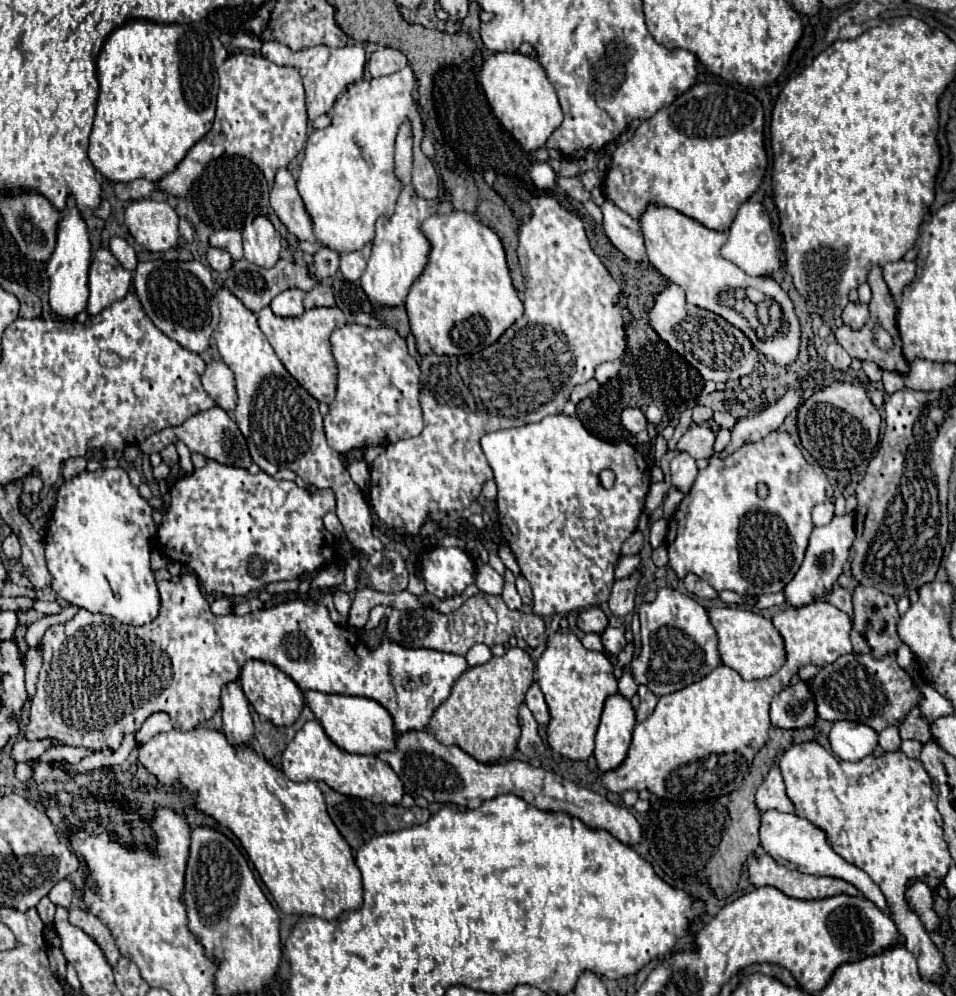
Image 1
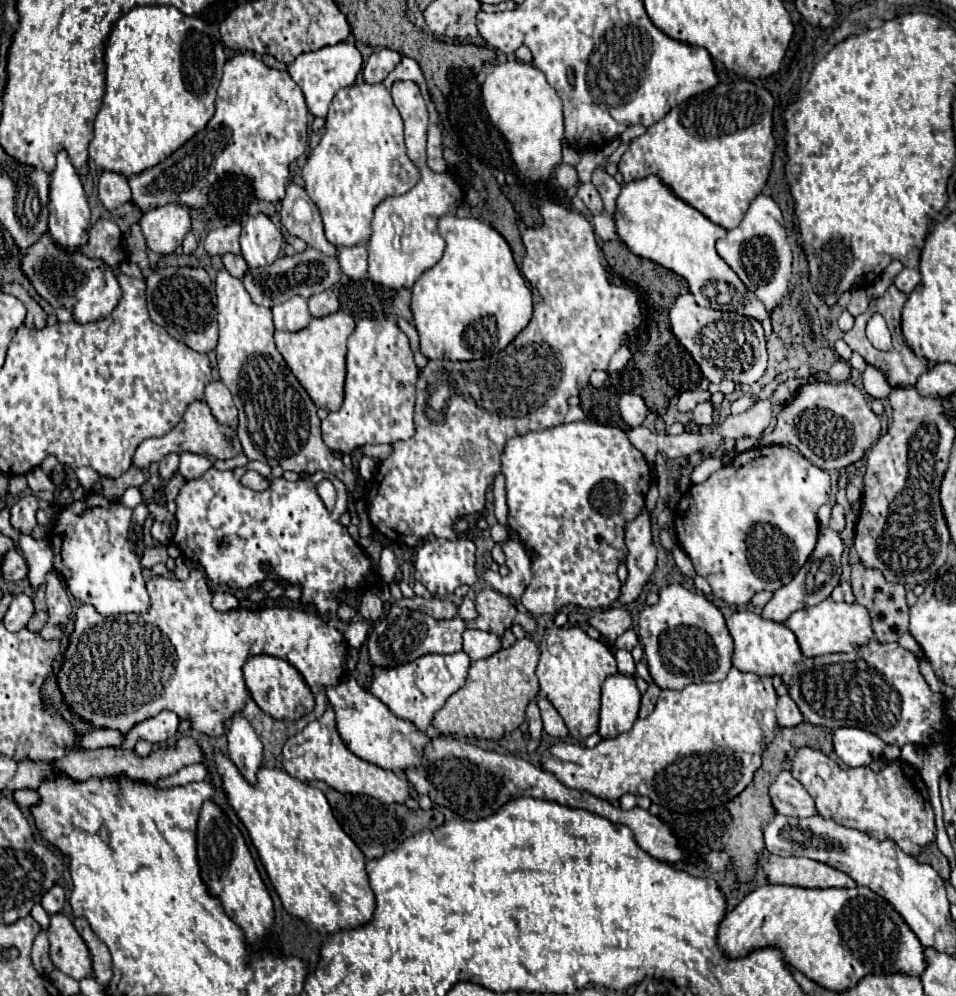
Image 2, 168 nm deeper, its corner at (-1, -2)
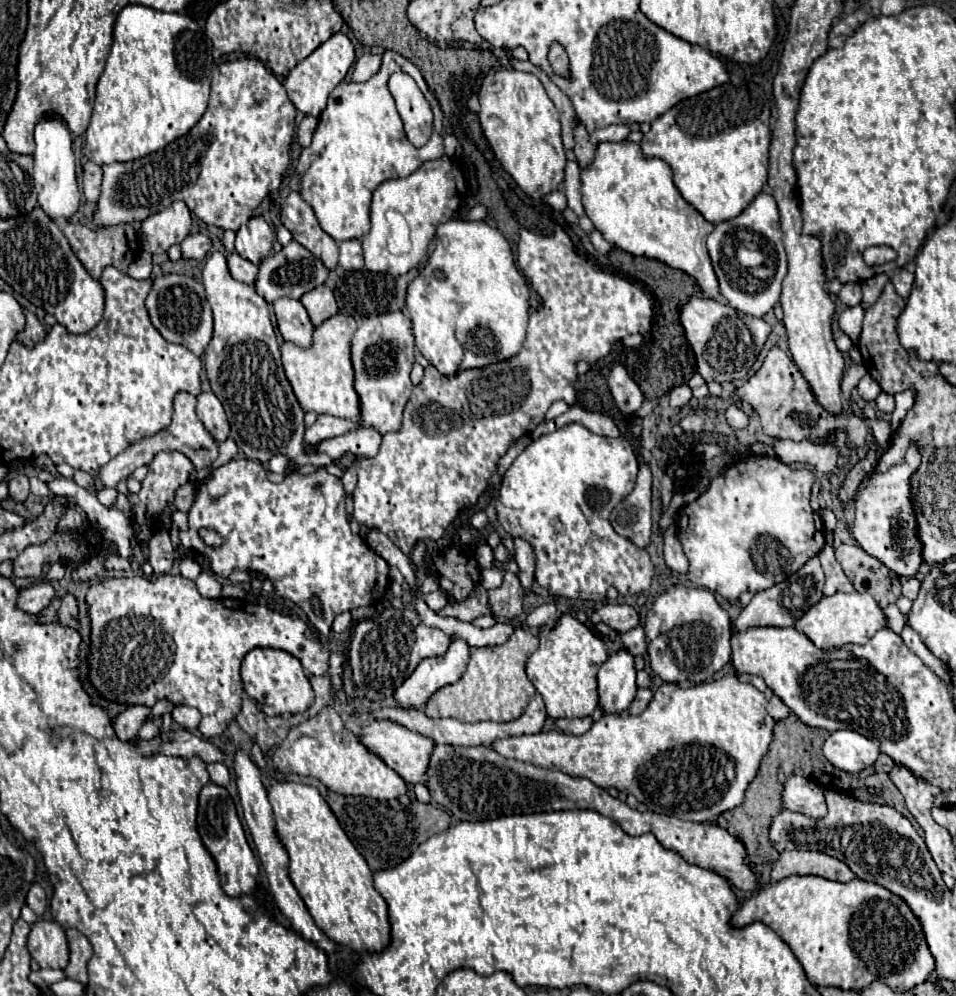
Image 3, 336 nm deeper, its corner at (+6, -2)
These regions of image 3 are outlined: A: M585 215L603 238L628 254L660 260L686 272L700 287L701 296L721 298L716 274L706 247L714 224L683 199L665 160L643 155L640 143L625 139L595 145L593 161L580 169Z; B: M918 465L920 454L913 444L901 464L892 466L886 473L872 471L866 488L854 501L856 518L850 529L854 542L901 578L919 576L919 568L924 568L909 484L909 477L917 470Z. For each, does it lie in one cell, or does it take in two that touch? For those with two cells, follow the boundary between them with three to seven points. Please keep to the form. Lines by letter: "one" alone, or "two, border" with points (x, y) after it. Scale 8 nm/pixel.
A: one
B: one

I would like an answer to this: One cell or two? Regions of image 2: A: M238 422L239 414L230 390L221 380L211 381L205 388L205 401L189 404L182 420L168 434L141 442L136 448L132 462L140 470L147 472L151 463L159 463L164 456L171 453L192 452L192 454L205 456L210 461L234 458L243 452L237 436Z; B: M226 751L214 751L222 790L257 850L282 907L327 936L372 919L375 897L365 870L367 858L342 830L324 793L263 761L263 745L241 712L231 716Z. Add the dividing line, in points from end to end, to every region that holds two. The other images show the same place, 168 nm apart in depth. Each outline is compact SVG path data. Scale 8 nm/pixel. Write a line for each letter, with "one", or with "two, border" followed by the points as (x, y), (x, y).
A: two, border (205, 400), (211, 413), (221, 423), (236, 429)
B: two, border (226, 751), (229, 759), (241, 775), (251, 783), (256, 781), (257, 770), (265, 763)

